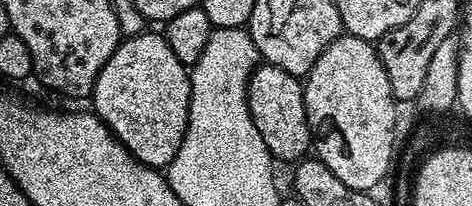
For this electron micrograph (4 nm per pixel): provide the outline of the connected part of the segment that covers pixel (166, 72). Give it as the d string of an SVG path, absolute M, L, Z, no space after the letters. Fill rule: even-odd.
M163 33L136 34L133 38L125 37L120 46L106 60L102 72L92 89L91 109L112 130L112 135L142 164L157 168L167 168L178 156L178 148L182 148L182 140L188 127L188 109L190 108L190 92L192 80L189 67L182 65L178 56L166 44Z

